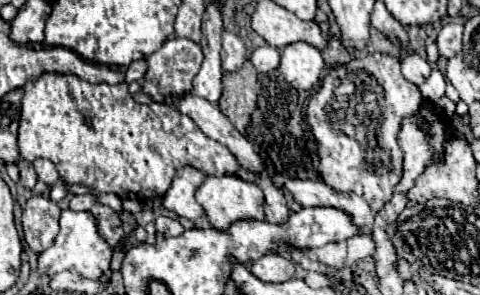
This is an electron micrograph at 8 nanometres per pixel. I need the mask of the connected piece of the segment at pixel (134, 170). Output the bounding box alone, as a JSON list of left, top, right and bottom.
[18,73,288,223]

